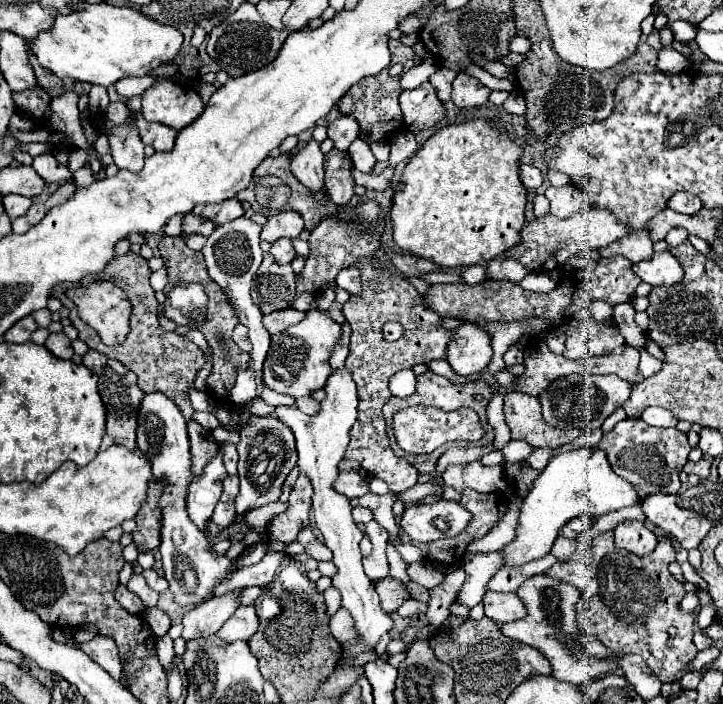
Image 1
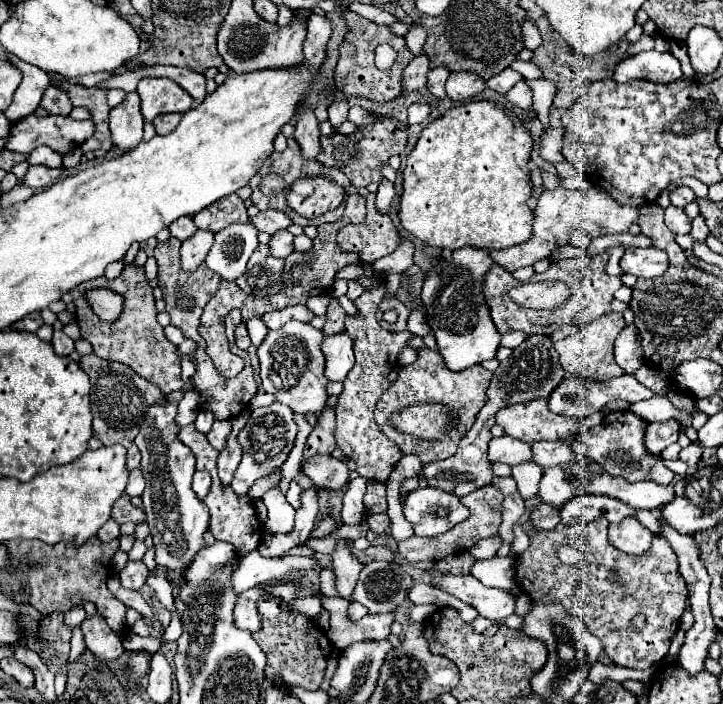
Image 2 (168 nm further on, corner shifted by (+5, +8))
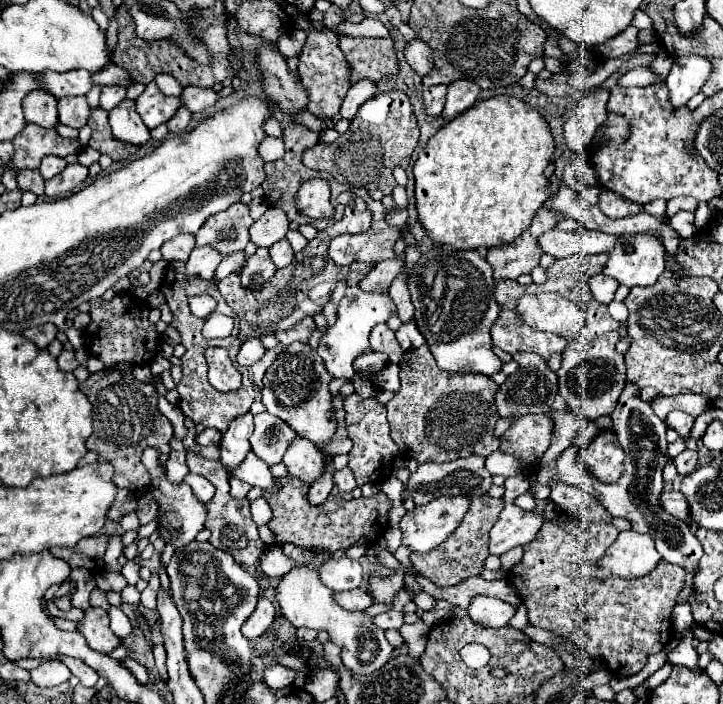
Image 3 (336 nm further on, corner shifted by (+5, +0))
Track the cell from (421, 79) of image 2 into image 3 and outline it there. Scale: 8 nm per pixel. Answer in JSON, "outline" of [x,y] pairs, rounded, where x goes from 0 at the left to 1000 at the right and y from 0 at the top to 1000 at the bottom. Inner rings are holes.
{"outline":[[[574,53],[574,55],[568,55],[568,58],[563,61],[557,78],[560,78],[563,89],[568,92],[568,98],[571,98],[574,104],[580,104],[582,109],[591,107],[591,104],[599,98],[599,72],[596,72],[596,67],[593,67],[585,55],[580,55],[580,53]]]}

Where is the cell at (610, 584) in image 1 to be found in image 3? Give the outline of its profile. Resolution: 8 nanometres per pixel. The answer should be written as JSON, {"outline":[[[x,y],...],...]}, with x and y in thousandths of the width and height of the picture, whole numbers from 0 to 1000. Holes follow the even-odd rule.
{"outline":[[[776,729],[765,743],[754,743],[746,763],[723,780],[726,788],[704,811],[704,825],[721,842],[734,888],[790,905],[851,962],[884,956],[895,933],[925,913],[928,865],[945,837],[947,811],[914,797],[900,760],[856,757],[848,746],[815,743]]]}

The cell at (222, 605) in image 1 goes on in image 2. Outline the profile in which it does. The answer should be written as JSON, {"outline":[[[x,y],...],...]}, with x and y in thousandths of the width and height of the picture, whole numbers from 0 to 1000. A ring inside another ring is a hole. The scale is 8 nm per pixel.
{"outline":[[[350,780],[344,788],[333,791],[333,800],[317,820],[317,828],[320,828],[322,839],[333,842],[358,828],[391,822],[394,817],[402,817],[408,811],[430,811],[433,803],[436,803],[436,797],[427,791],[394,788],[386,794],[367,794],[358,786],[358,780]]]}

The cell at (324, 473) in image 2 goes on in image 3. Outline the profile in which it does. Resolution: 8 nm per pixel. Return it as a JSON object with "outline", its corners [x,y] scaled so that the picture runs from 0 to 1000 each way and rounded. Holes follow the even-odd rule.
{"outline":[[[405,624],[405,629],[397,635],[394,646],[391,646],[391,658],[397,661],[397,669],[408,678],[414,678],[422,686],[433,686],[447,663],[450,663],[450,652],[447,643],[425,624]]]}

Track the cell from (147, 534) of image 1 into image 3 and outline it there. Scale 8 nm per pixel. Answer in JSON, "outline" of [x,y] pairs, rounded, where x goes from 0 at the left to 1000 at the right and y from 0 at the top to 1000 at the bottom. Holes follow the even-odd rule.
{"outline":[[[165,695],[162,703],[159,703],[159,712],[154,714],[151,726],[148,726],[148,734],[154,740],[165,740],[167,732],[178,729],[178,726],[187,726],[189,723],[189,709],[184,703],[184,697],[178,695]]]}

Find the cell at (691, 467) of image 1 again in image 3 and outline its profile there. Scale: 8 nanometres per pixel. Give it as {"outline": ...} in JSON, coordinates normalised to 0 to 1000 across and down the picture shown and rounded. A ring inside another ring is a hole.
{"outline":[[[947,638],[945,643],[939,643],[939,646],[931,652],[931,658],[934,658],[939,675],[953,675],[953,672],[959,672],[961,663],[964,663],[964,641]]]}

